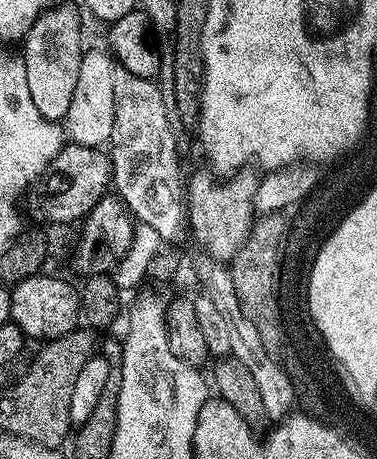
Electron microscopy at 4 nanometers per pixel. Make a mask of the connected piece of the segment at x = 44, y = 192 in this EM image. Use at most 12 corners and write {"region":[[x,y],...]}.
{"region":[[65,144],[29,188],[36,221],[83,222],[112,185],[112,158]]}

